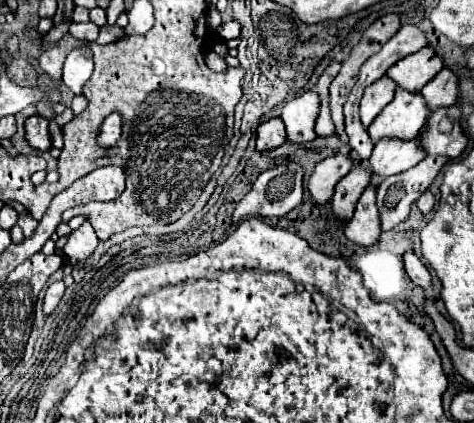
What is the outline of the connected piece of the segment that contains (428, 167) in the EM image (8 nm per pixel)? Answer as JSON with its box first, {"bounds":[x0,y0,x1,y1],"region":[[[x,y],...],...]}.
{"bounds":[377,156,447,232],"region":[[[425,156],[417,166],[385,178],[377,188],[377,210],[383,232],[393,230],[407,220],[411,204],[429,188],[447,158]]]}

